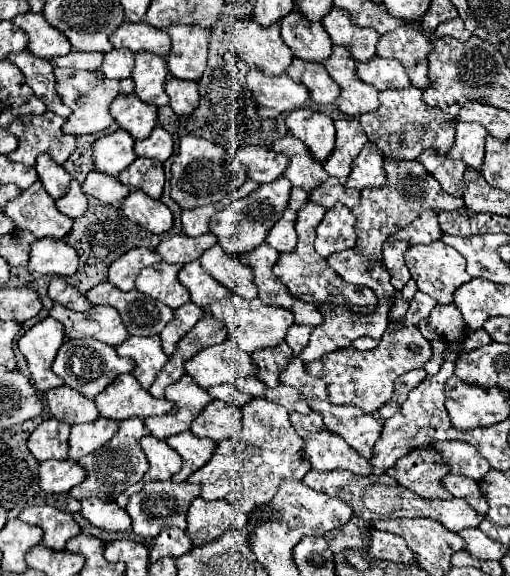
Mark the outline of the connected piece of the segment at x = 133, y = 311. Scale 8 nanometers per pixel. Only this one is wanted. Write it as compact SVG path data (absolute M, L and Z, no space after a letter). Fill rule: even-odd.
M103 281L101 285L89 289L87 299L93 305L115 307L131 335L159 335L167 321L173 317L173 311L161 301L137 289L123 293L109 281Z

